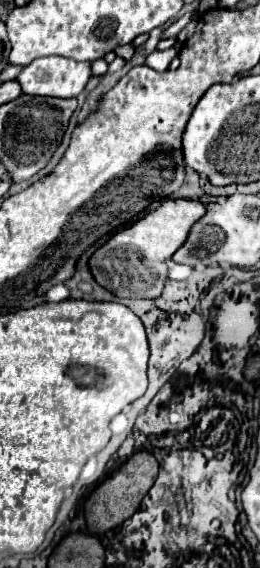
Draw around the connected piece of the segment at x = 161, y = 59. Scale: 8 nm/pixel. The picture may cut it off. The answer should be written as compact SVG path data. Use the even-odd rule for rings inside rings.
M168 48L168 50L164 50L164 52L154 50L152 54L148 54L146 64L148 64L150 68L154 68L154 70L162 72L162 70L166 70L166 68L168 68L168 64L170 64L170 60L172 60L174 56L176 56L176 50L174 50L174 48Z

